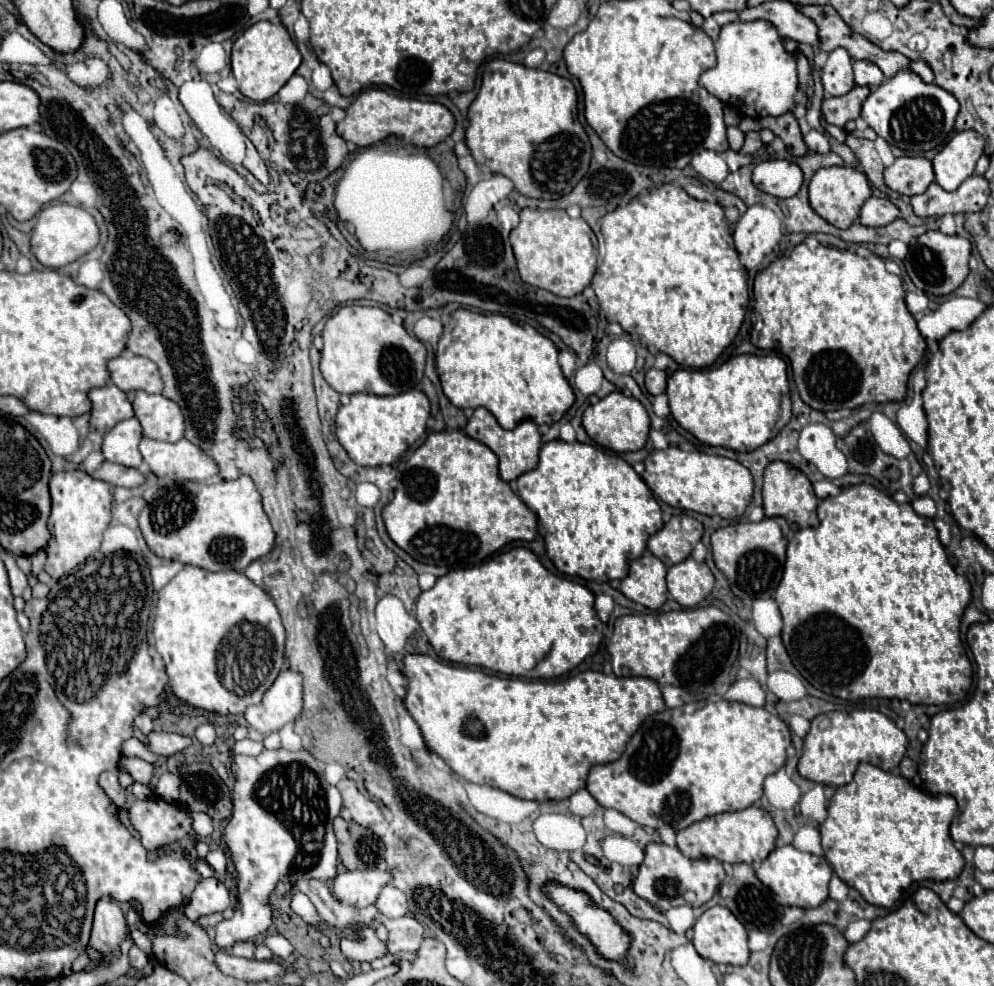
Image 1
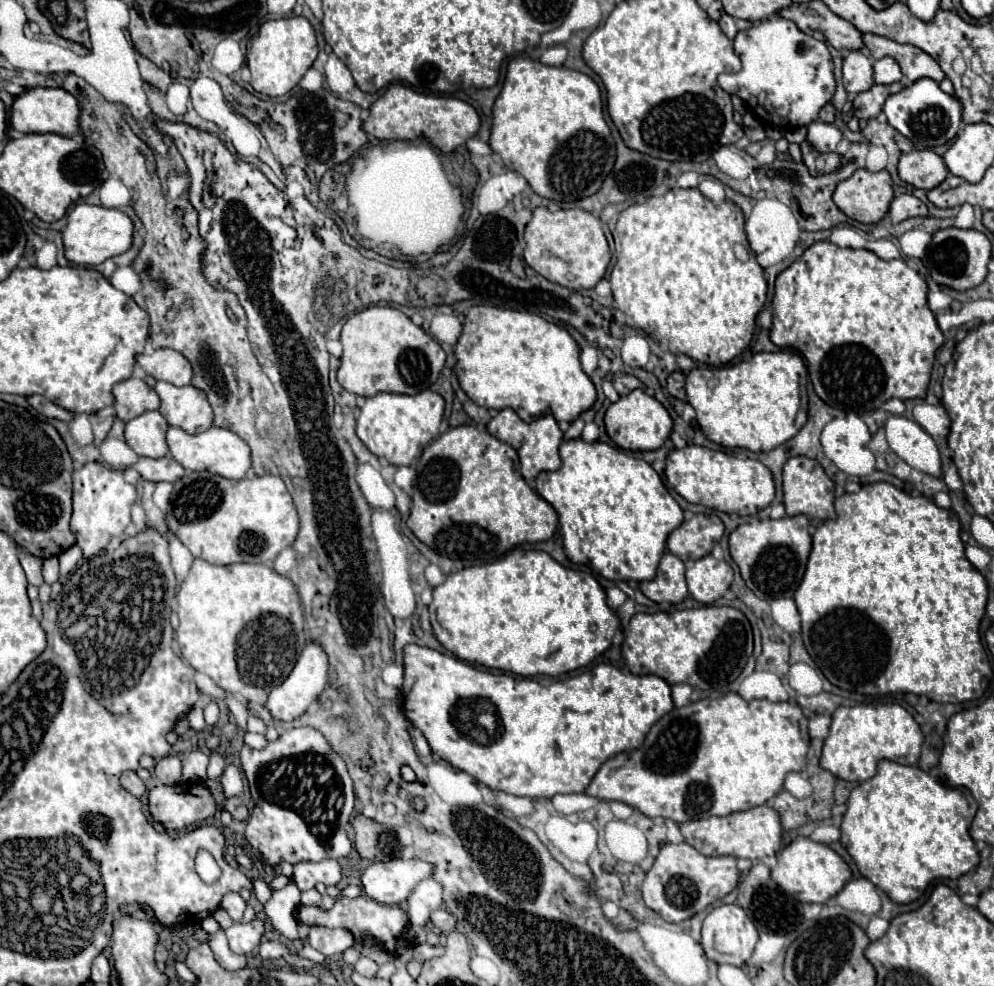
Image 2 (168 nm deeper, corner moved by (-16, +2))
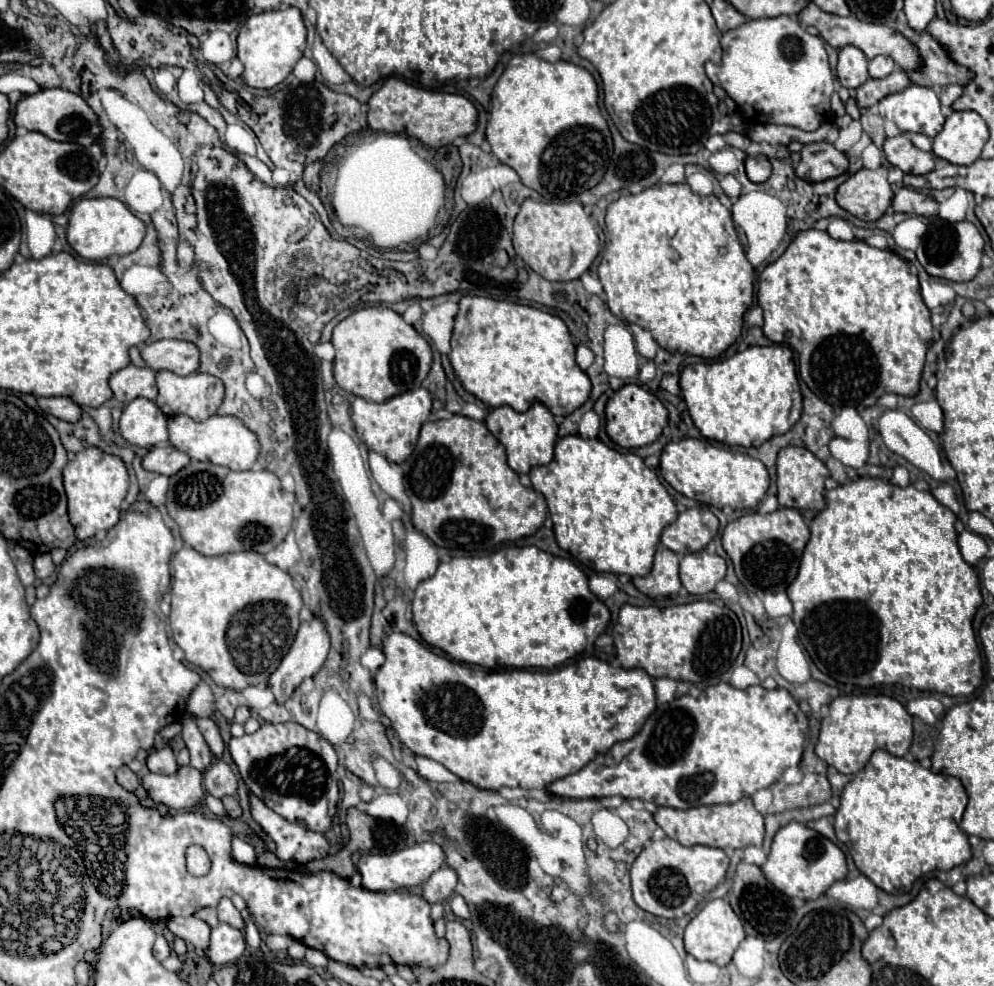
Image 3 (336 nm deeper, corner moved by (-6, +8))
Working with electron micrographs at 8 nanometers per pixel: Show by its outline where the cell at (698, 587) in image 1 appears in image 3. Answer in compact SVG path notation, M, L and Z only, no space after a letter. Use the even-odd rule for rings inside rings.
M708 551L688 553L680 561L680 580L692 595L714 591L714 585L726 577L726 561Z

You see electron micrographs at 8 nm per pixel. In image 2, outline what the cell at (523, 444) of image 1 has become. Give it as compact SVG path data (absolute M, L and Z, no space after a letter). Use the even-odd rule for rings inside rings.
M502 409L498 413L494 413L494 417L488 423L488 433L494 435L496 439L508 443L510 447L516 449L518 457L520 457L520 473L522 477L532 483L534 477L540 471L556 471L560 467L560 455L558 455L558 447L562 443L562 431L558 429L556 419L548 413L542 415L538 419L534 419L530 425L520 421L520 417L512 411L512 409Z

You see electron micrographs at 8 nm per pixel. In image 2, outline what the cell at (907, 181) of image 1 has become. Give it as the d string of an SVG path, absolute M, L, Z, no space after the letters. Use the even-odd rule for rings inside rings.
M922 149L922 151L904 153L900 157L898 175L902 181L910 183L912 187L930 191L948 177L948 167L938 153L930 149Z

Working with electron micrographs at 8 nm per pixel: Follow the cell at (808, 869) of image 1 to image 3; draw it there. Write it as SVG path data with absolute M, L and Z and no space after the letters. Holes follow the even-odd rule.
M788 823L782 827L782 831L778 831L778 835L774 835L770 855L760 869L764 877L784 895L806 901L818 899L832 883L844 879L848 873L844 853L830 839L806 827L804 823Z

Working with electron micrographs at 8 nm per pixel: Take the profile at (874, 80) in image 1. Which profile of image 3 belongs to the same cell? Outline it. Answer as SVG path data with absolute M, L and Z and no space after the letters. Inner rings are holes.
M878 55L868 61L868 71L874 79L882 79L882 77L890 75L894 69L896 69L896 63L892 59L886 59L884 55Z

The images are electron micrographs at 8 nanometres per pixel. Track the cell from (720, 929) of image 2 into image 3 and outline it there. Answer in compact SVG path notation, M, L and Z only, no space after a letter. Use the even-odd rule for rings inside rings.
M712 899L708 901L698 915L688 923L684 931L684 949L688 955L696 957L698 961L710 961L718 967L728 965L732 961L732 955L738 947L738 943L744 939L744 927L740 917L732 911L730 903L726 899Z

